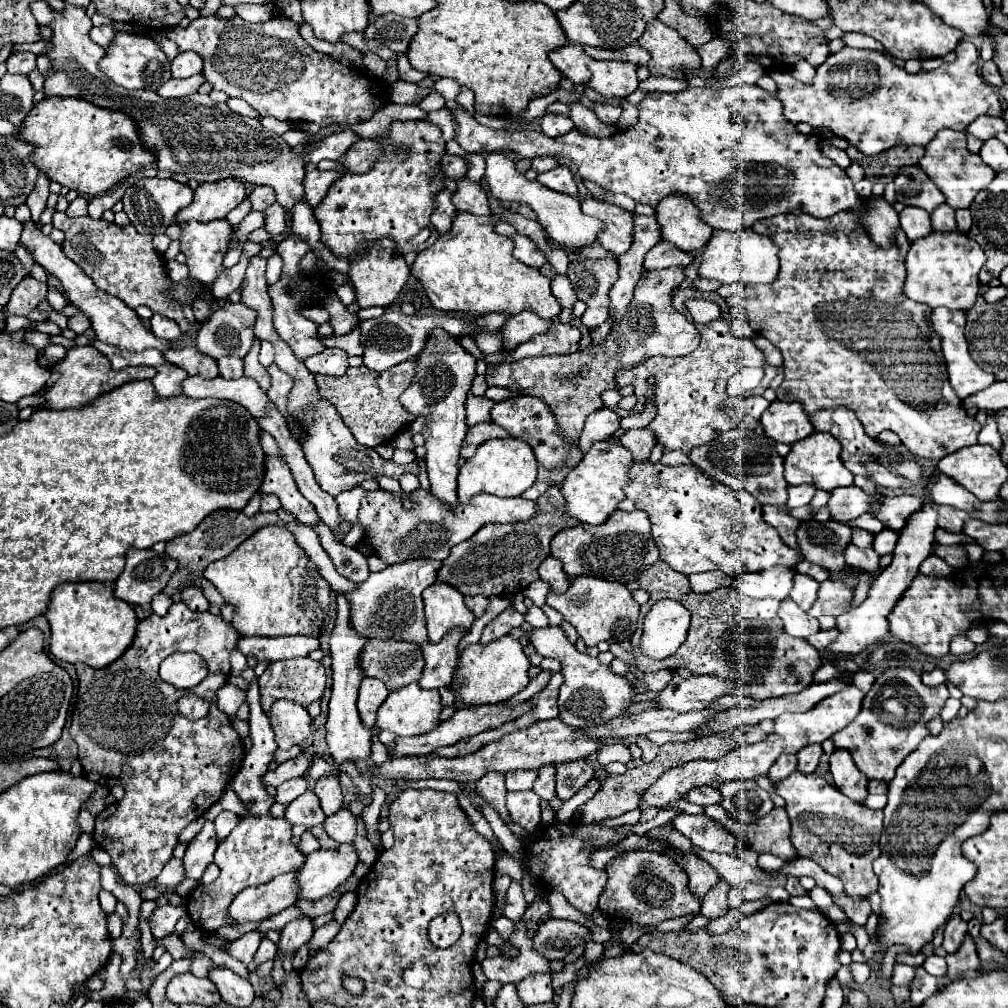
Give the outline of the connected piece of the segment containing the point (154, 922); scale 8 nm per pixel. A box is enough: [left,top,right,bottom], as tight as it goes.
[149,905,185,939]

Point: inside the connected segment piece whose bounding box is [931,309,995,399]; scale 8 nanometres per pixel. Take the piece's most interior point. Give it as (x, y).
(966, 377)

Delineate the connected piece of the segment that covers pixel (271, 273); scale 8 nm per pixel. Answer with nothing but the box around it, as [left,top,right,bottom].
[267,253,283,285]

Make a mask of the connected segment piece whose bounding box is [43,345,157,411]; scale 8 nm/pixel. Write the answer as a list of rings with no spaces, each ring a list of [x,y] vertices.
[[[91,345],[69,349],[67,357],[61,363],[57,363],[53,369],[57,369],[61,373],[61,377],[53,387],[47,389],[47,393],[43,397],[47,399],[47,407],[57,409],[57,411],[71,409],[71,407],[83,407],[91,399],[95,399],[123,383],[129,383],[135,379],[153,379],[157,373],[153,367],[125,367],[121,371],[115,371],[115,369],[111,369],[109,359]]]

